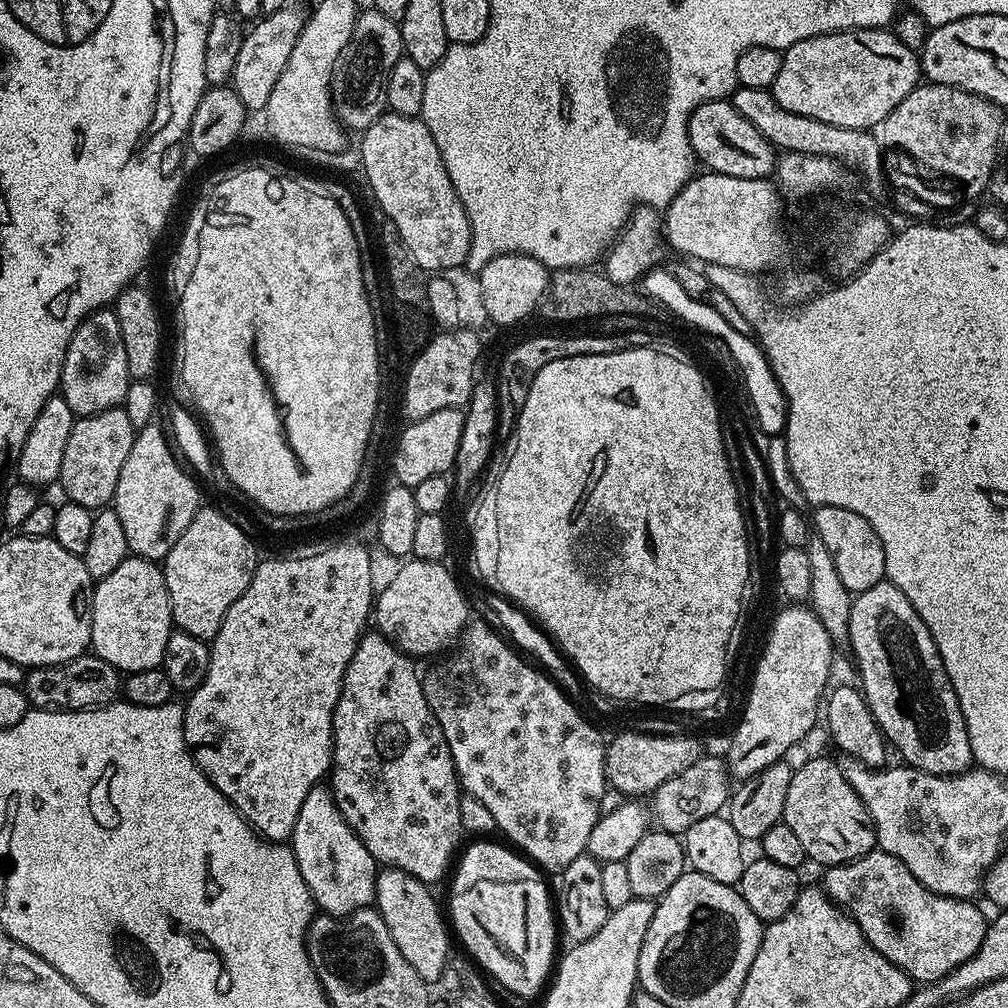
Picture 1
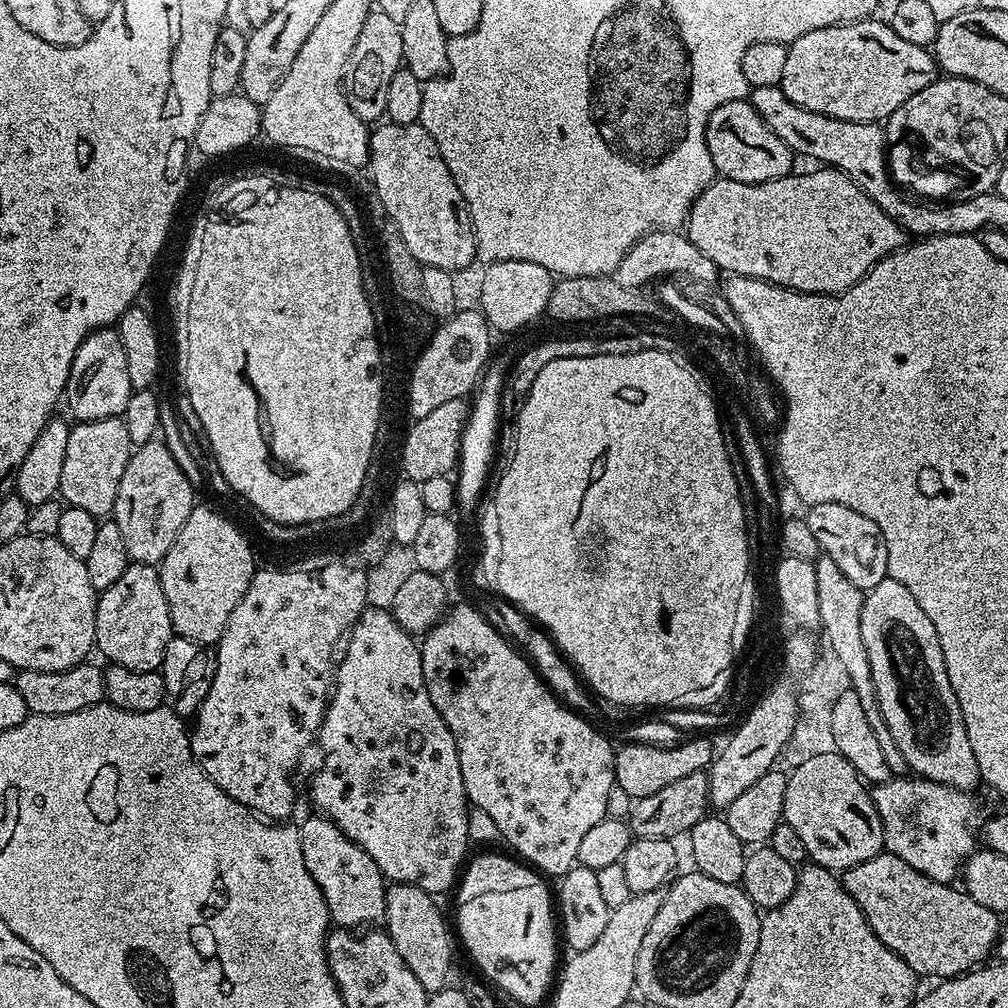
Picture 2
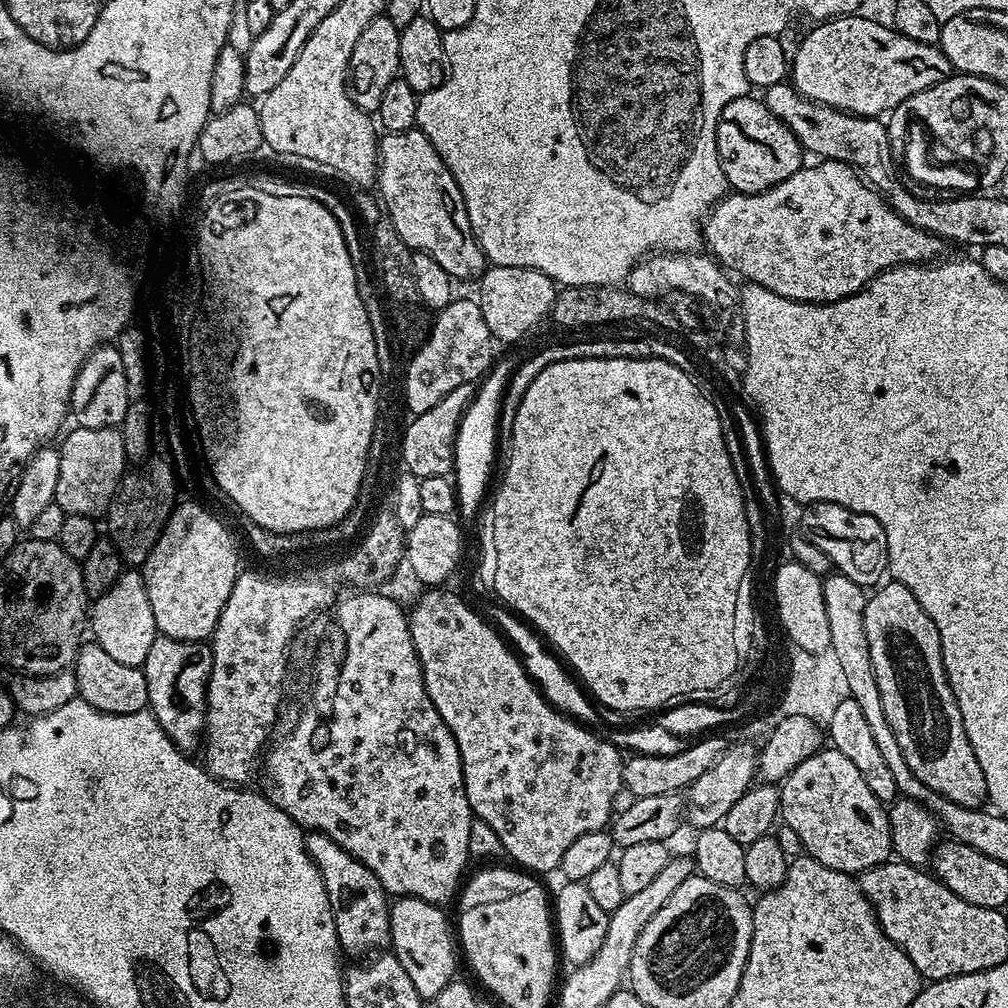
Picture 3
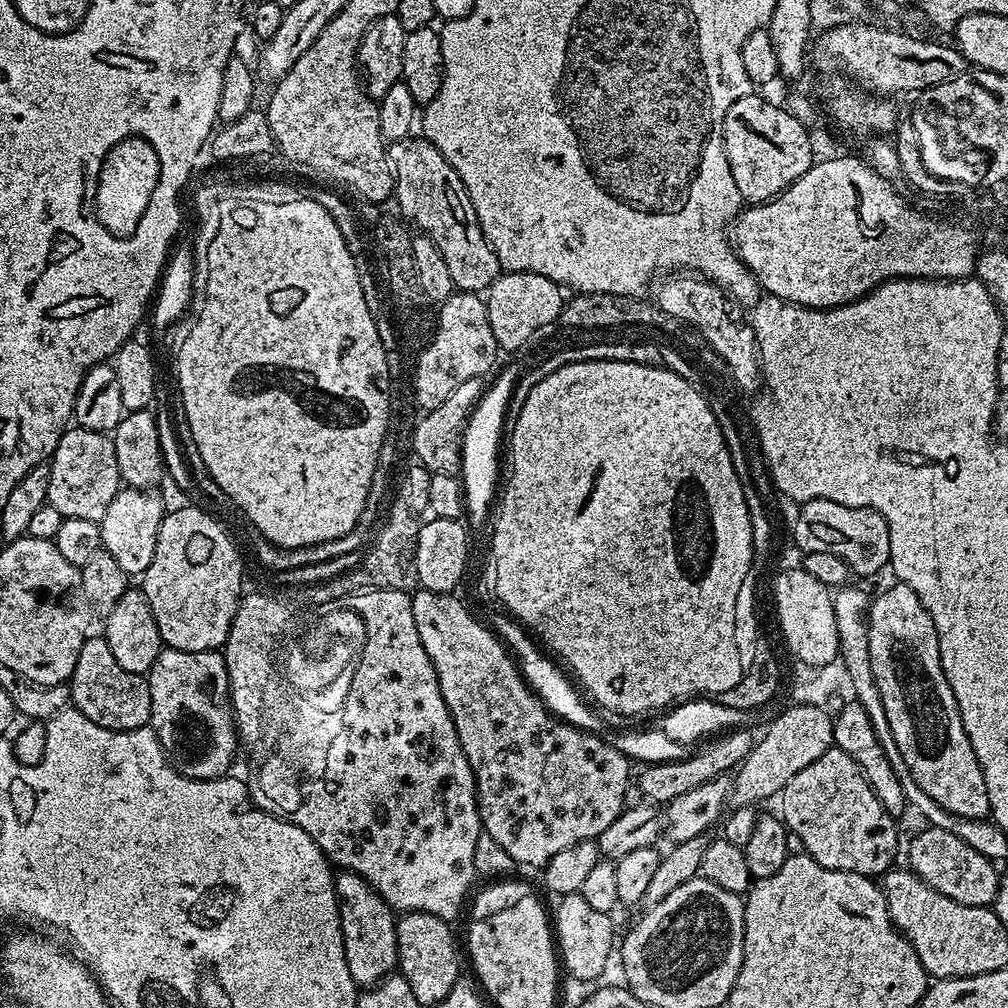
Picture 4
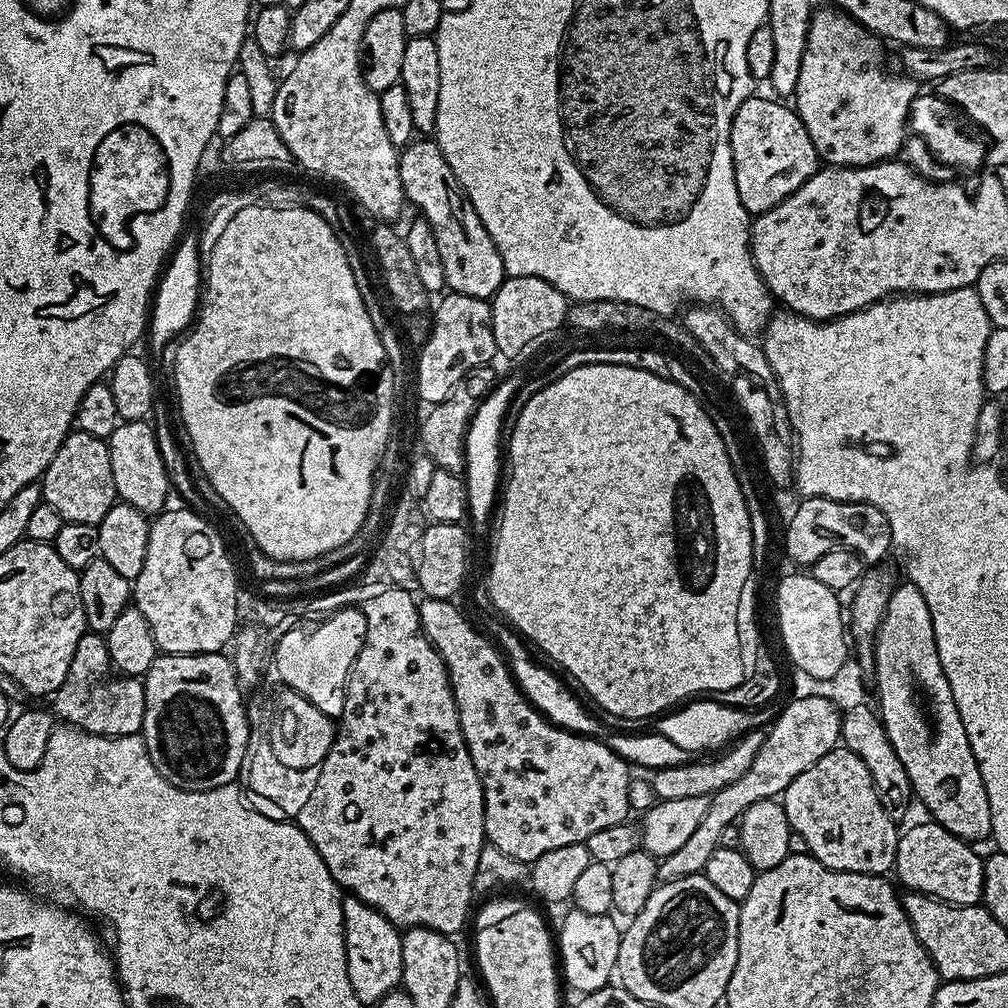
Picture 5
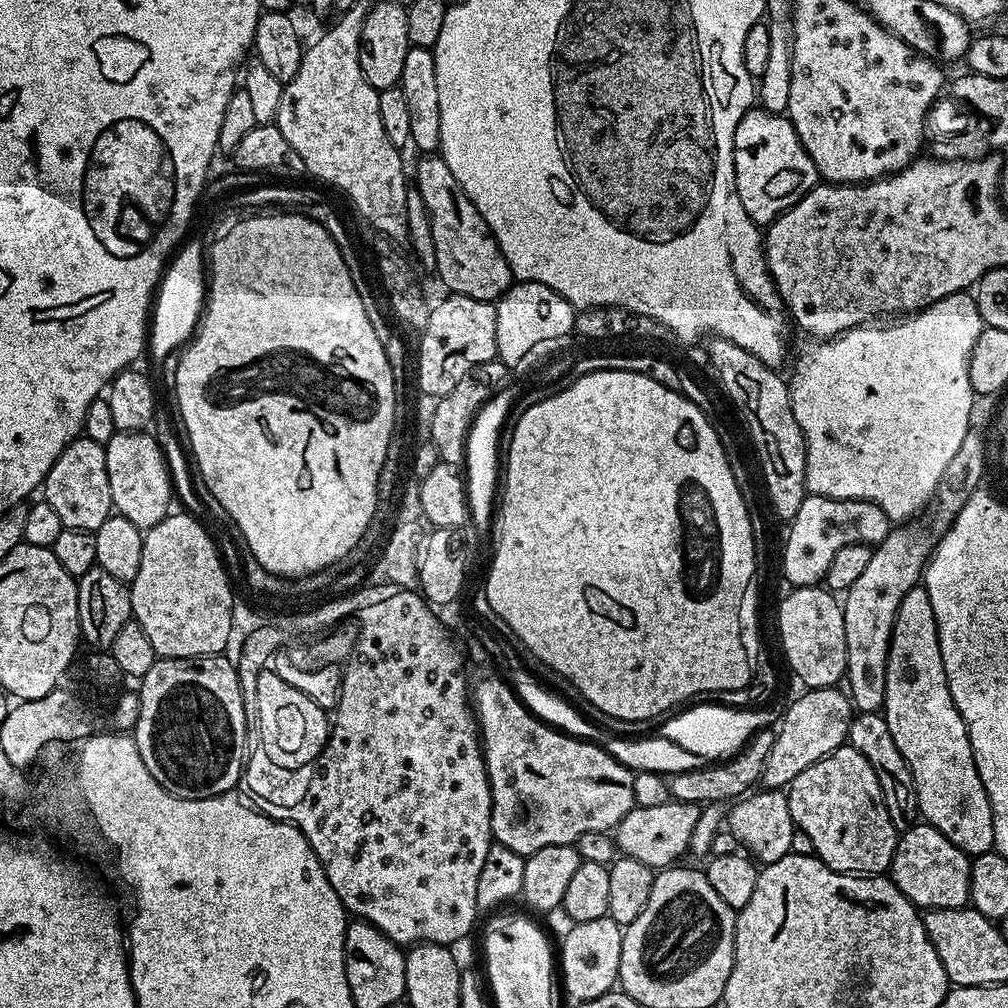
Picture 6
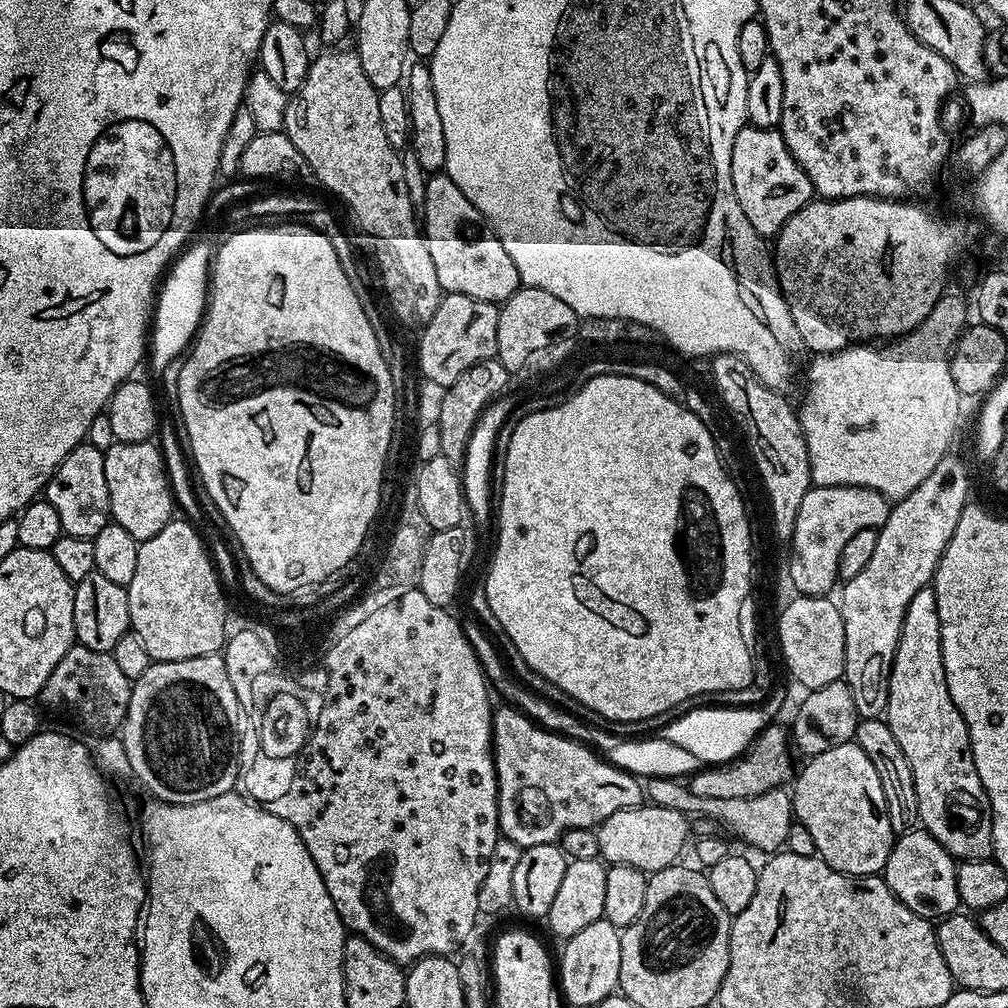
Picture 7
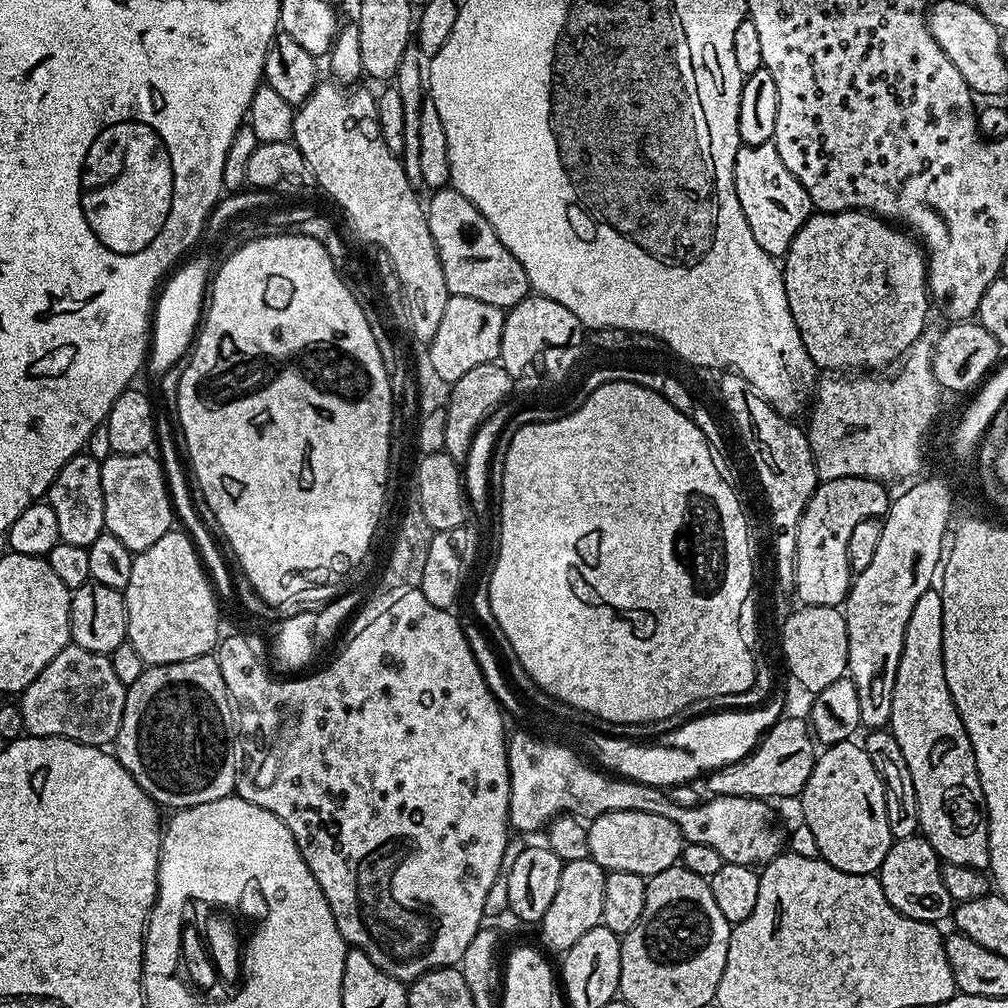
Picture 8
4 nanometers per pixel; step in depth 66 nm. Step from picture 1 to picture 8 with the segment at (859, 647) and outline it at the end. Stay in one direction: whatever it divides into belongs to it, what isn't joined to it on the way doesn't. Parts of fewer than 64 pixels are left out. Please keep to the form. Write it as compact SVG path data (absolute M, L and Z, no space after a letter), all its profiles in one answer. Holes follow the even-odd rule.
M935 587L928 588L906 622L906 638L902 646L902 658L898 662L898 678L894 678L894 710L890 730L902 746L906 766L910 766L910 778L914 778L914 790L918 798L920 832L934 846L944 864L970 866L981 870L988 868L988 814L984 811L982 782L978 778L978 766L970 738L964 729L962 718L952 701L946 686L946 670L942 654L942 598Z

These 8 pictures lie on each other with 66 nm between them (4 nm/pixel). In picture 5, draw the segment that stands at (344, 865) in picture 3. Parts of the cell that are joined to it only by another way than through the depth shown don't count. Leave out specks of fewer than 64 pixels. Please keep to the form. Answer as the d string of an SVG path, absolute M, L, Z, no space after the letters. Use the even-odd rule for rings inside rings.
M351 894L344 896L342 902L344 915L344 949L346 950L346 974L350 974L350 986L354 986L354 994L361 1005L374 1006L382 997L397 991L402 984L402 935L401 929L391 924L378 910L374 910L366 902Z

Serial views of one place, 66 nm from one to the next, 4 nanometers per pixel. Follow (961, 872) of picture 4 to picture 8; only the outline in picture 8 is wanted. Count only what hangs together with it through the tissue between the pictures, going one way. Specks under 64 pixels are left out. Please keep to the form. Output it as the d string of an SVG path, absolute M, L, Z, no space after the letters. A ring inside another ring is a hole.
M923 834L893 840L886 858L882 858L878 879L882 894L886 894L886 902L906 918L939 925L940 920L953 915L954 901L942 880L942 861Z

